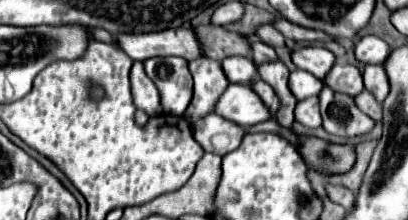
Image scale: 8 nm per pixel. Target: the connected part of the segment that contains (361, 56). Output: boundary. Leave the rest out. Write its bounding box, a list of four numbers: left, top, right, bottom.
[355,35,389,63]

